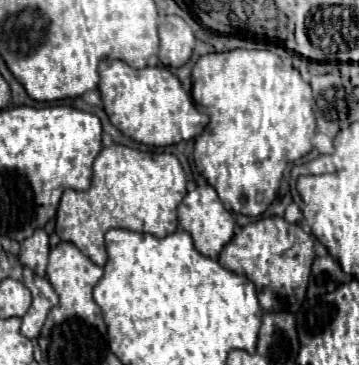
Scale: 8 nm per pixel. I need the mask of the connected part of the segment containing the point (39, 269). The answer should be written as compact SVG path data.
M36 230L30 238L22 242L20 250L20 264L34 270L38 276L46 276L46 264L48 264L48 234L44 230Z

